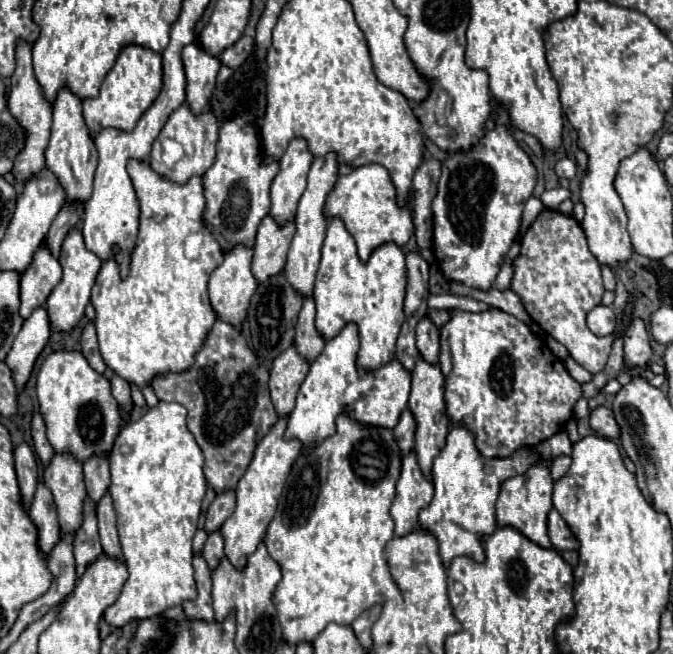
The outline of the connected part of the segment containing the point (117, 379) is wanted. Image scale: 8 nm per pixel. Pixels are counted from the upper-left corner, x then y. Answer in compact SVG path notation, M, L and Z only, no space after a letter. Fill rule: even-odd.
M115 372L111 374L111 380L109 382L111 382L113 396L121 404L121 408L123 410L131 410L133 408L133 402L131 402L131 394L129 394L129 384L121 376L117 376Z

